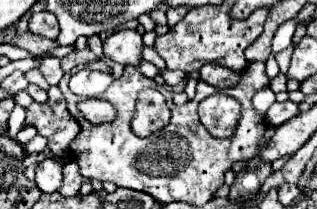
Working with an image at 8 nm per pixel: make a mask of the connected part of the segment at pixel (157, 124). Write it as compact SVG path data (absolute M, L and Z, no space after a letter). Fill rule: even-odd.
M146 89L138 95L136 113L132 117L132 129L136 135L146 137L168 125L170 109L166 107L166 99L156 89Z

